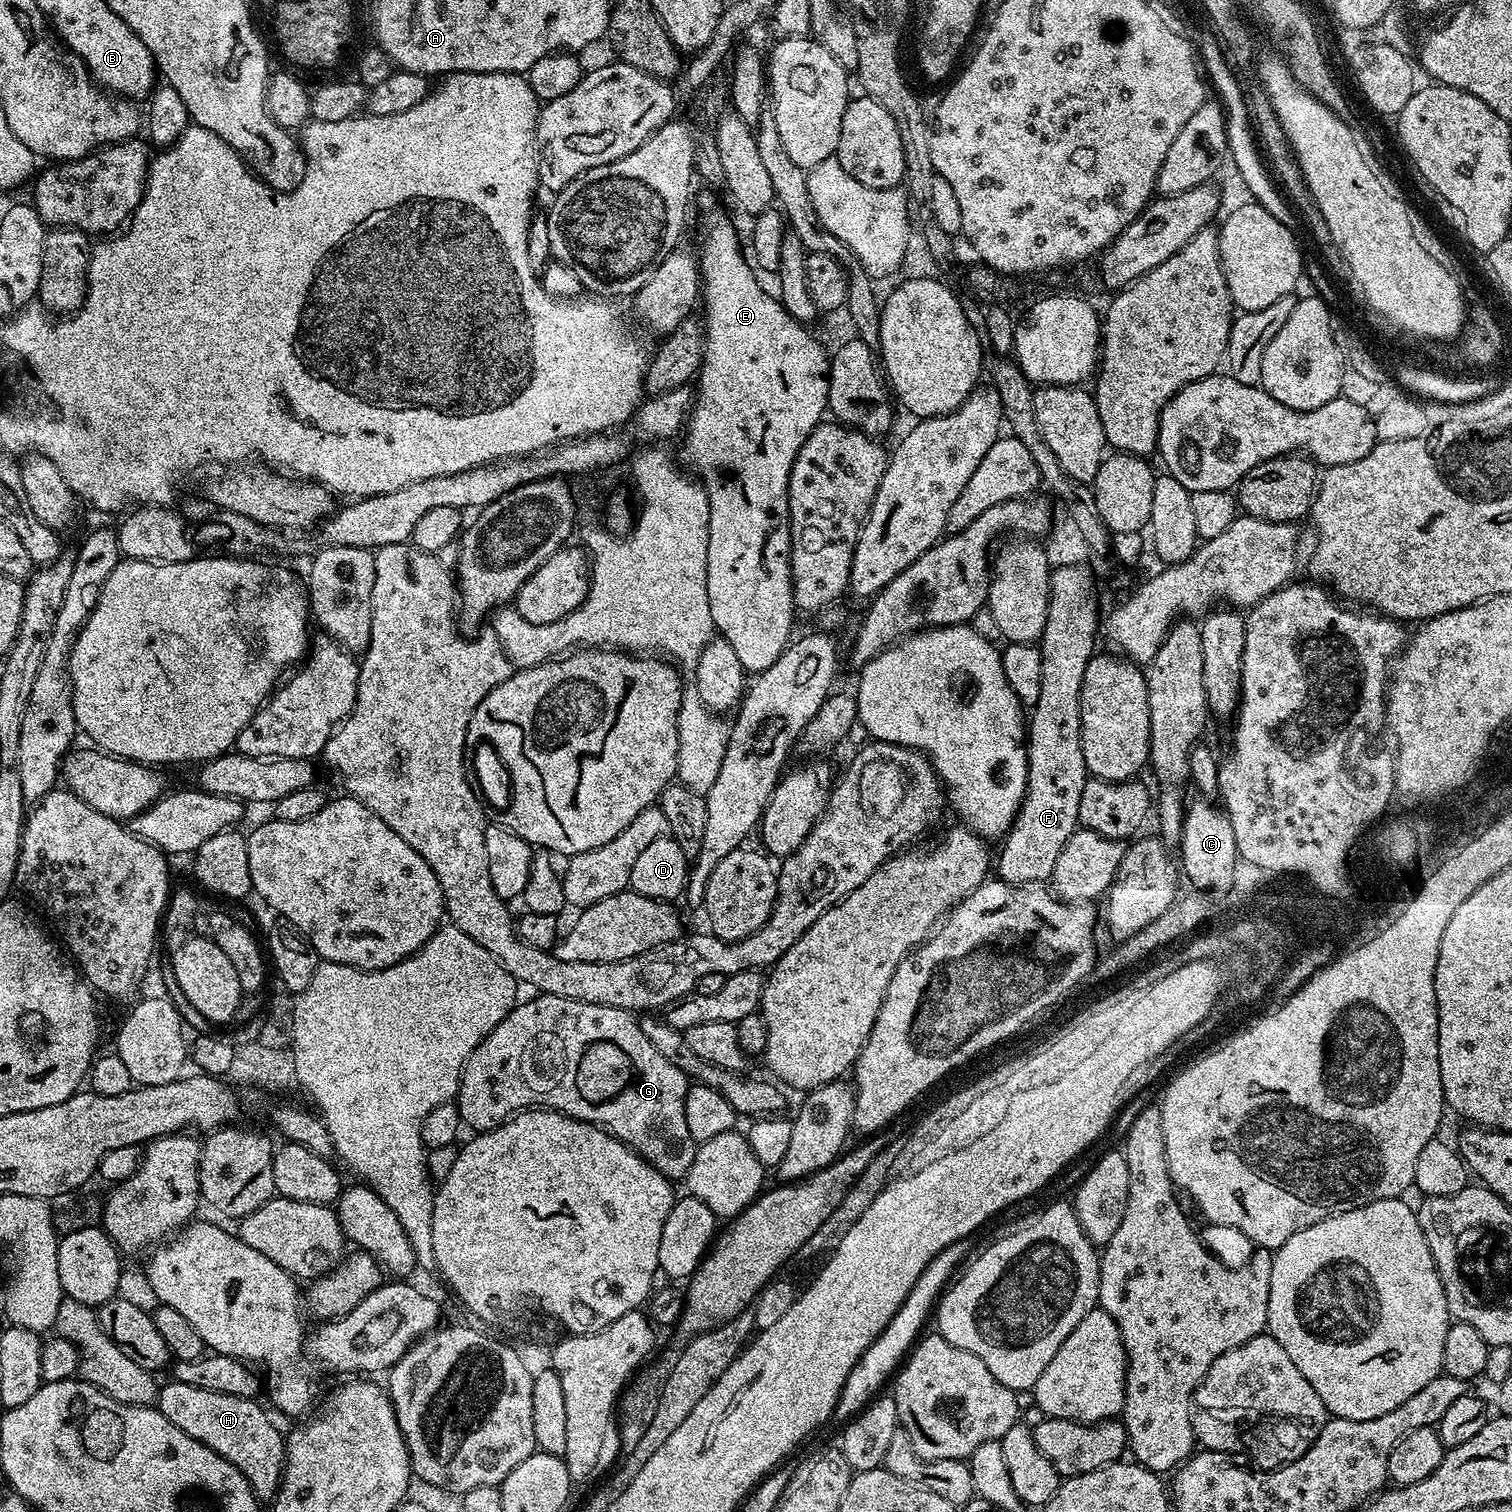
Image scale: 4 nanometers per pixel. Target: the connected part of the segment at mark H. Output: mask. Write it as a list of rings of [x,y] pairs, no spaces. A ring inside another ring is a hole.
[[[169,1379],[167,1383],[161,1383],[156,1394],[155,1407],[159,1408],[160,1413],[170,1418],[170,1422],[174,1422],[174,1426],[178,1426],[182,1434],[190,1434],[190,1438],[210,1446],[214,1454],[238,1466],[238,1470],[242,1470],[242,1474],[250,1482],[250,1486],[261,1501],[271,1501],[280,1488],[280,1481],[284,1479],[286,1436],[283,1431],[280,1433],[276,1429],[275,1422],[264,1413],[263,1406],[256,1404],[260,1402],[255,1399],[234,1398],[234,1394],[214,1394],[214,1390],[201,1390],[199,1386],[186,1386],[186,1382],[173,1379]]]

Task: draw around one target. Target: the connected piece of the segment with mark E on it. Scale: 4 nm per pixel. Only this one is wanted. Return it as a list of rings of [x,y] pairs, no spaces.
[[[716,206],[712,208],[704,216],[704,253],[699,253],[698,263],[700,266],[700,279],[702,281],[702,308],[704,304],[705,316],[702,316],[702,323],[704,326],[704,361],[700,364],[698,373],[698,383],[694,388],[694,403],[692,406],[692,414],[688,417],[686,431],[683,433],[682,441],[684,440],[684,460],[683,463],[691,469],[693,473],[700,472],[698,475],[699,483],[704,485],[708,492],[708,505],[710,506],[710,530],[708,531],[708,597],[710,598],[710,618],[712,619],[712,627],[726,642],[730,642],[730,647],[733,648],[734,654],[738,654],[738,662],[742,662],[745,673],[755,674],[757,672],[765,672],[770,666],[774,666],[774,662],[778,662],[778,658],[783,654],[785,648],[788,647],[790,641],[793,639],[794,631],[792,632],[792,612],[794,613],[794,601],[792,599],[792,535],[790,534],[790,510],[788,509],[788,479],[790,478],[790,470],[794,466],[794,458],[798,454],[798,450],[802,450],[802,446],[806,442],[806,438],[810,433],[816,429],[816,425],[825,419],[826,409],[828,406],[828,365],[830,363],[829,349],[824,349],[810,333],[808,328],[799,320],[794,319],[790,313],[784,308],[783,304],[775,295],[772,296],[766,289],[760,285],[760,280],[756,277],[758,275],[757,269],[750,263],[749,257],[744,257],[742,249],[742,241],[740,235],[736,233],[736,227],[732,225],[732,217],[723,207]]]

